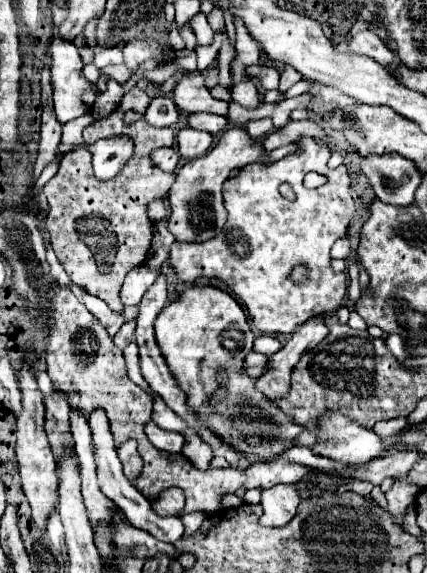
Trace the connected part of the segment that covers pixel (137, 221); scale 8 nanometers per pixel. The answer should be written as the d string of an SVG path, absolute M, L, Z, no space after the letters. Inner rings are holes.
M132 88L128 94L124 94L118 110L114 110L112 114L100 120L94 120L90 126L84 128L82 132L84 144L64 154L60 162L60 170L42 190L50 206L46 216L46 230L50 234L50 246L54 248L60 264L64 266L72 282L86 288L90 294L102 298L114 312L120 312L124 308L118 294L126 272L144 264L148 254L148 246L150 246L148 242L152 240L154 226L146 216L146 206L150 200L166 198L176 178L174 174L156 170L148 158L152 148L172 146L174 142L172 128L154 128L144 120L138 120L134 124L124 122L124 114L128 110L144 112L148 102L150 96L140 88ZM116 134L132 136L134 154L130 162L124 166L120 176L100 182L94 178L92 162L90 162L92 156L88 146L100 138L108 138ZM108 230L114 234L114 238L108 238L110 234Z

